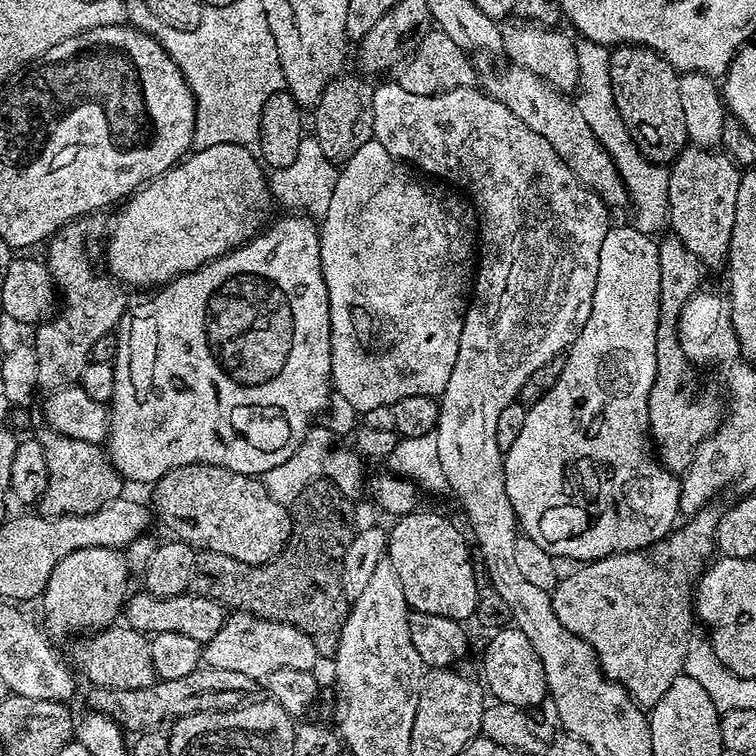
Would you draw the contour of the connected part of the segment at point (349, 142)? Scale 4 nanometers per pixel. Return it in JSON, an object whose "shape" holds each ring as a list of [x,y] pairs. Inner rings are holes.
{"shape":[[[341,74],[335,76],[322,90],[314,111],[310,116],[310,128],[314,131],[314,139],[318,146],[322,146],[322,154],[330,158],[330,162],[337,166],[343,166],[366,142],[374,139],[374,106],[372,105],[373,85],[363,75],[347,76]]]}

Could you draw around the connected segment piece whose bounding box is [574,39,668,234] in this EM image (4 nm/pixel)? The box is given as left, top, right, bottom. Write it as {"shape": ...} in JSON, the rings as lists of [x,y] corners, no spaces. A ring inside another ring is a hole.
{"shape":[[[581,39],[576,45],[576,53],[580,71],[580,83],[574,96],[576,108],[582,114],[582,118],[586,118],[590,130],[594,130],[598,142],[610,154],[617,170],[620,171],[620,177],[624,179],[628,188],[630,209],[632,208],[631,223],[640,232],[656,234],[660,227],[668,224],[668,168],[653,164],[645,158],[638,150],[634,138],[630,138],[628,127],[618,114],[618,106],[612,93],[609,49],[603,44]]]}

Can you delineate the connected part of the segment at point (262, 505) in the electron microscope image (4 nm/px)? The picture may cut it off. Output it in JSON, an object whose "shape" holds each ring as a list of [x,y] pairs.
{"shape":[[[191,464],[170,470],[157,480],[151,489],[151,511],[155,519],[161,520],[169,528],[171,535],[191,548],[205,552],[226,554],[247,564],[268,564],[286,546],[292,533],[292,513],[285,505],[274,502],[264,489],[263,483],[255,476],[238,474],[213,464]]]}

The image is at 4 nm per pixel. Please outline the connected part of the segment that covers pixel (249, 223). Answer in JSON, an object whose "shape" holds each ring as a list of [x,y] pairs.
{"shape":[[[223,144],[222,146],[210,146],[209,148],[197,148],[191,154],[184,157],[179,164],[166,170],[160,176],[148,181],[142,188],[137,188],[131,196],[127,197],[119,205],[120,213],[108,232],[108,245],[104,248],[104,260],[108,263],[107,271],[113,280],[121,285],[133,284],[136,288],[155,289],[157,286],[168,284],[175,276],[181,276],[184,272],[197,272],[203,264],[211,260],[217,260],[228,252],[233,252],[238,246],[242,246],[247,240],[252,240],[269,223],[268,207],[273,207],[274,201],[268,191],[268,176],[262,167],[261,161],[254,155],[252,148],[243,148],[237,144]]]}

